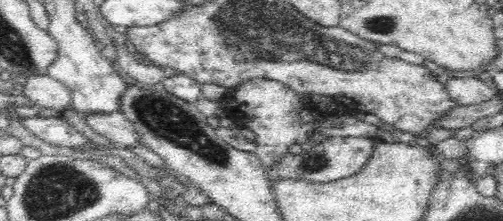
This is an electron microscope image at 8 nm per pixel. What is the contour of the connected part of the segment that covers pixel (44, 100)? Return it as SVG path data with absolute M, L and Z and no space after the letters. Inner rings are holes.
M30 75L22 87L24 96L38 108L54 108L62 113L71 106L72 93L51 76Z

